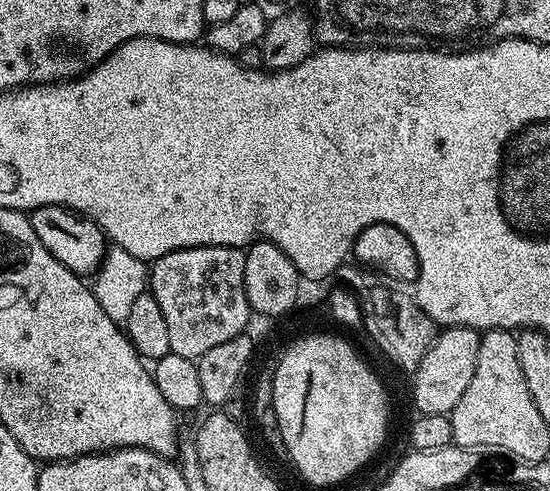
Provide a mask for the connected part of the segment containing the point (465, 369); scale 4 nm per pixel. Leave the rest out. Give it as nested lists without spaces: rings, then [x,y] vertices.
[[[446,327],[436,341],[427,349],[423,361],[412,372],[413,403],[422,415],[452,415],[459,397],[467,389],[471,376],[475,374],[475,360],[479,357],[479,341],[482,332],[476,327]]]

